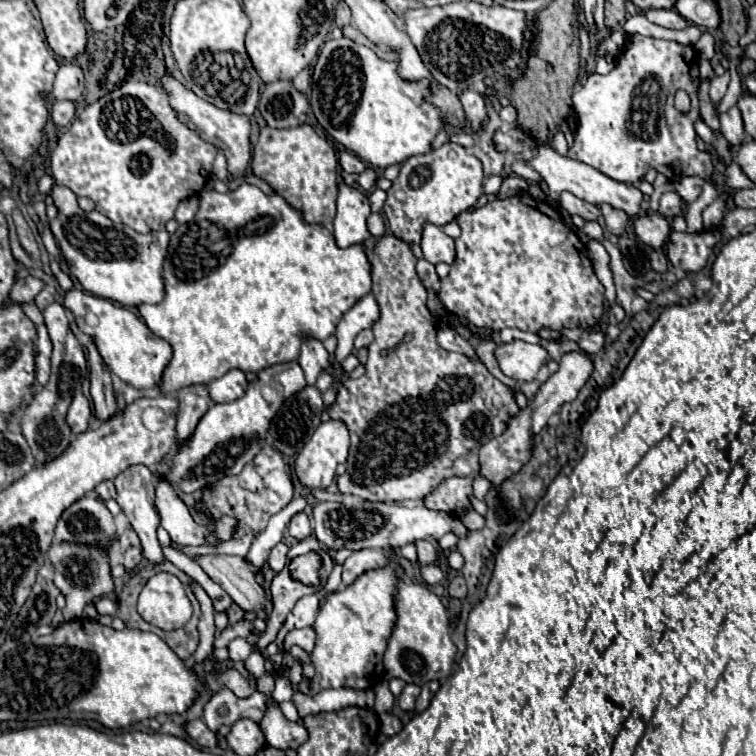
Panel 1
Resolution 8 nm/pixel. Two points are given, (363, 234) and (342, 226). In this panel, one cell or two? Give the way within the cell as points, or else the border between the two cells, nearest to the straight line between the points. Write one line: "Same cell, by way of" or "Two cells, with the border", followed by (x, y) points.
Same cell, by way of (345, 232)

